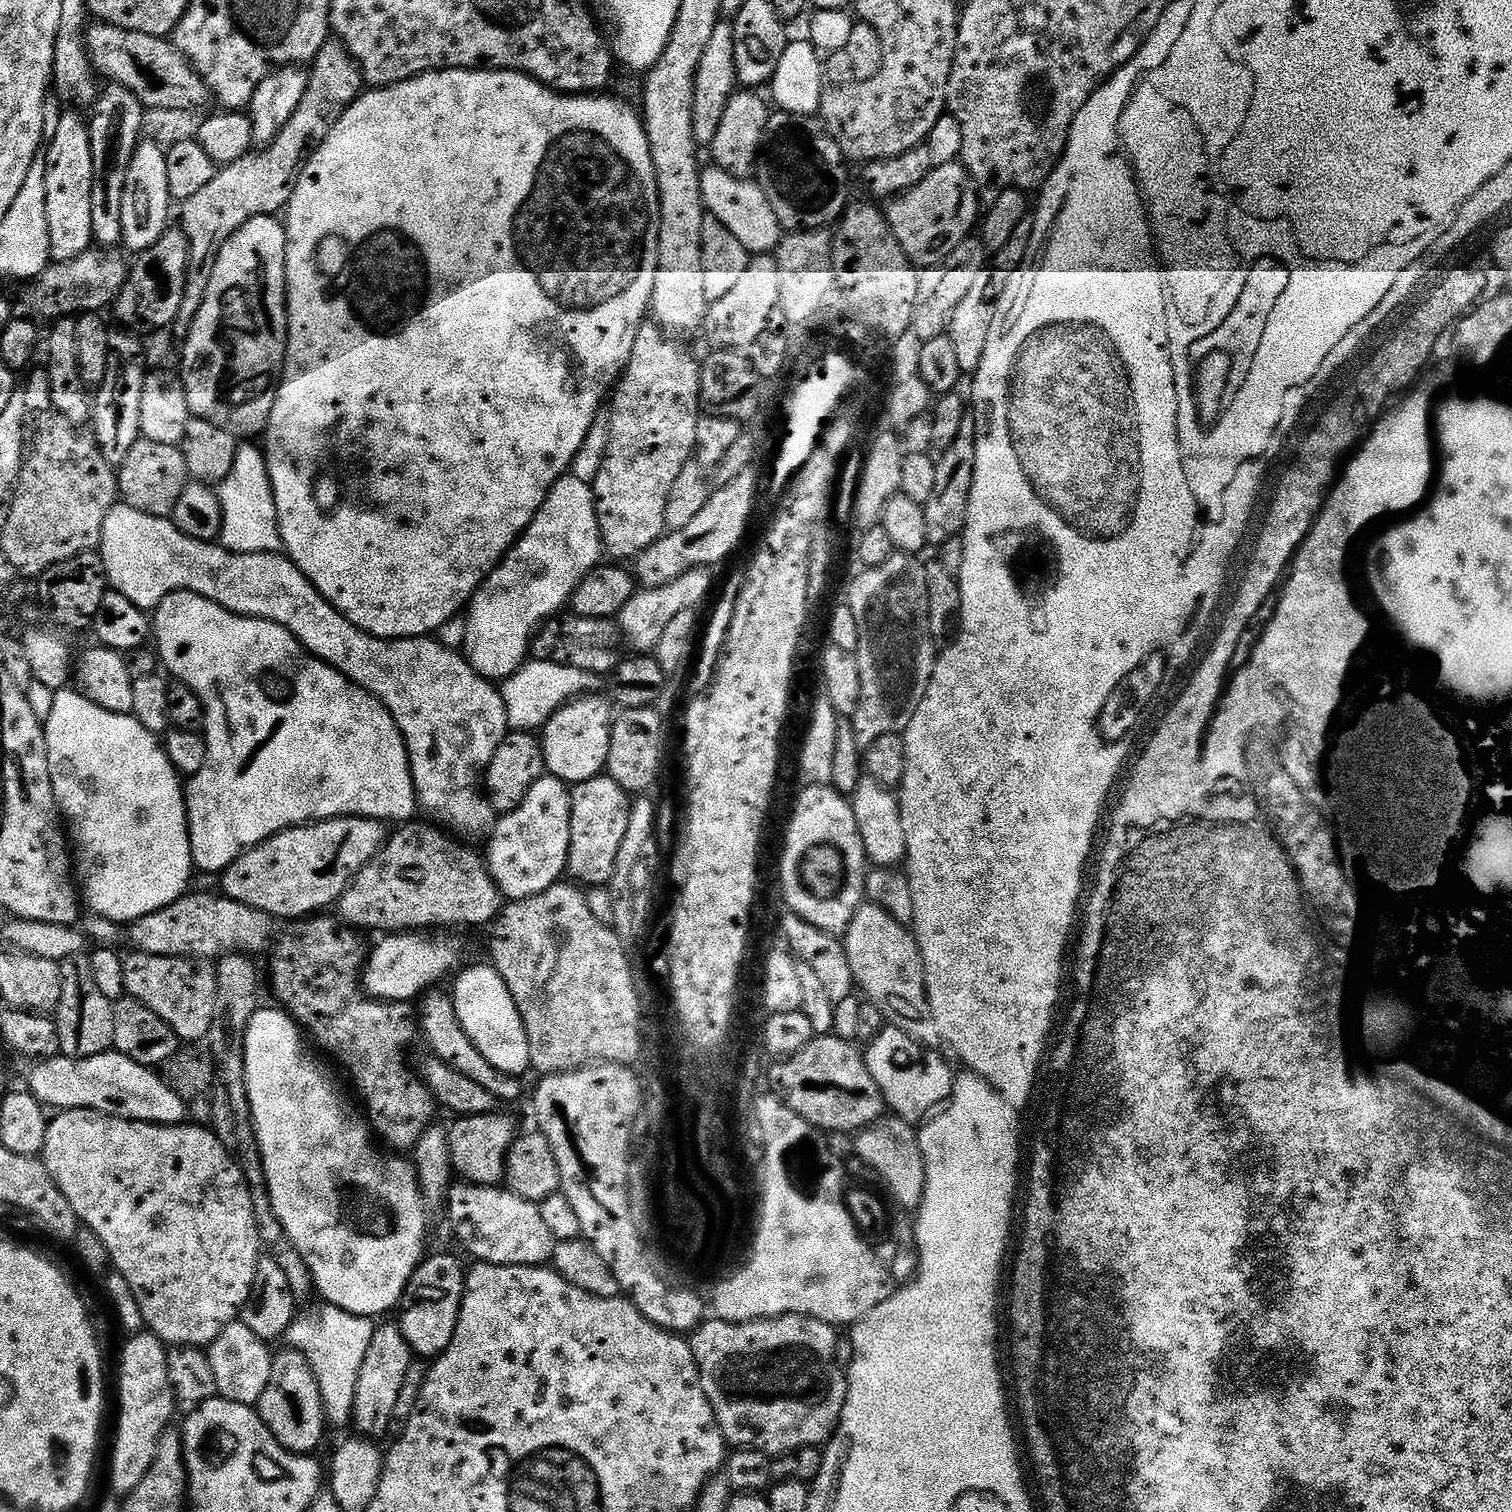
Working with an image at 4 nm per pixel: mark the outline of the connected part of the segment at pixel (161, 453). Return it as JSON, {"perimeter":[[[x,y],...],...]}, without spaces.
{"perimeter":[[[141,438],[134,442],[134,450],[130,450],[125,460],[118,467],[119,499],[134,510],[142,510],[142,514],[171,517],[178,506],[178,498],[182,498],[182,490],[190,482],[186,470],[186,458],[177,446],[162,446],[162,442],[150,442]]]}

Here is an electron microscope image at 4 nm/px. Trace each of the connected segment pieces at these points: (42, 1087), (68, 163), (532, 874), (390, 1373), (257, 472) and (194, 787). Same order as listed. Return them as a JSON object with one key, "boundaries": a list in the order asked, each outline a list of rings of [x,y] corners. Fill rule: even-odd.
{"boundaries":[[[[109,1050],[85,1060],[53,1058],[31,1065],[27,1091],[31,1092],[41,1105],[55,1110],[82,1108],[105,1116],[116,1116],[120,1120],[131,1120],[141,1124],[180,1126],[189,1119],[188,1107],[165,1084],[163,1075],[156,1076],[151,1067],[139,1064],[122,1053]]],[[[76,112],[62,113],[46,144],[46,225],[49,227],[49,250],[53,261],[73,260],[93,247],[91,191],[98,180],[93,151],[90,124]]],[[[543,783],[528,791],[528,797],[514,812],[507,813],[499,821],[500,840],[487,841],[486,863],[492,880],[499,888],[501,897],[509,901],[529,900],[542,894],[565,875],[570,796],[565,792],[547,792]]],[[[395,1323],[380,1324],[374,1330],[374,1338],[370,1338],[370,1347],[366,1349],[366,1359],[362,1362],[362,1370],[358,1370],[358,1386],[354,1390],[354,1406],[351,1423],[361,1437],[376,1438],[394,1424],[395,1407],[401,1393],[403,1379],[409,1370],[414,1357],[399,1327]]],[[[244,442],[237,447],[234,466],[225,480],[218,485],[218,495],[222,506],[222,526],[219,543],[232,552],[280,552],[280,527],[278,510],[274,502],[274,490],[270,482],[264,453],[252,442]]],[[[172,592],[154,612],[154,636],[159,659],[173,672],[181,684],[190,686],[204,707],[202,735],[208,743],[206,762],[198,774],[187,781],[184,805],[188,808],[188,837],[192,847],[192,863],[204,872],[223,873],[250,848],[256,848],[271,836],[287,832],[290,828],[321,820],[334,820],[337,816],[367,816],[370,820],[408,822],[417,815],[416,791],[412,781],[412,767],[408,761],[408,747],[398,730],[394,718],[376,696],[352,683],[337,668],[307,652],[304,647],[282,626],[269,620],[255,620],[253,616],[235,616],[213,600],[207,600],[193,592]]]]}

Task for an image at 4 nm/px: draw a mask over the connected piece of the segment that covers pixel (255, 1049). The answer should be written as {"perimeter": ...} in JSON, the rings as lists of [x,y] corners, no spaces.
{"perimeter":[[[279,1007],[257,1008],[254,1018],[250,1018],[250,1026],[246,1030],[246,1042],[244,1043],[244,1065],[246,1066],[246,1097],[247,1106],[252,1113],[253,1130],[256,1131],[257,1144],[260,1147],[261,1158],[264,1160],[265,1182],[268,1184],[269,1197],[272,1199],[274,1214],[278,1222],[285,1228],[290,1242],[304,1256],[309,1274],[312,1276],[312,1283],[315,1291],[321,1292],[327,1303],[333,1304],[336,1308],[346,1310],[355,1316],[366,1316],[377,1318],[383,1312],[388,1312],[392,1307],[395,1309],[401,1303],[404,1292],[411,1282],[416,1268],[425,1259],[424,1239],[428,1236],[428,1212],[426,1201],[420,1191],[418,1177],[413,1165],[404,1161],[405,1157],[400,1154],[389,1154],[387,1151],[379,1152],[372,1145],[374,1141],[370,1125],[363,1115],[340,1093],[340,1088],[328,1077],[328,1072],[320,1068],[320,1064],[304,1049],[305,1037],[295,1020],[287,1012]]]}

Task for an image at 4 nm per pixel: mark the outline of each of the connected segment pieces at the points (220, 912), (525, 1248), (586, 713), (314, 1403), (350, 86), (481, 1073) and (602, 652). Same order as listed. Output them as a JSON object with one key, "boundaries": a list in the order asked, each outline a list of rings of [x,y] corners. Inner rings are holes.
{"boundaries":[[[[194,892],[181,896],[161,912],[144,916],[131,925],[132,944],[137,948],[137,953],[146,956],[219,958],[229,954],[269,951],[273,943],[273,917],[237,900],[229,900],[223,894],[211,896],[208,892]]],[[[456,1182],[446,1193],[448,1220],[460,1244],[476,1262],[535,1268],[549,1263],[557,1240],[542,1219],[539,1203],[509,1192],[504,1186],[481,1186]]],[[[600,694],[583,695],[562,705],[542,728],[547,775],[575,786],[601,775],[608,765],[614,712]]],[[[287,1351],[275,1353],[269,1384],[259,1400],[258,1411],[270,1434],[274,1434],[274,1438],[287,1452],[312,1454],[323,1442],[326,1429],[322,1394],[310,1362],[306,1362],[300,1352]]],[[[329,42],[322,46],[322,50],[316,55],[316,59],[310,68],[306,94],[302,94],[302,102],[298,102],[298,110],[286,122],[286,126],[274,138],[274,142],[267,145],[263,150],[253,151],[251,154],[241,158],[238,162],[221,167],[217,171],[214,182],[208,183],[203,190],[198,190],[194,198],[183,201],[184,221],[182,227],[190,254],[188,255],[188,281],[186,290],[182,298],[182,310],[178,310],[175,327],[181,330],[187,329],[192,320],[196,317],[196,311],[200,309],[200,304],[204,300],[204,292],[208,289],[208,274],[212,264],[216,261],[216,255],[220,253],[220,247],[229,240],[250,218],[259,216],[276,216],[283,213],[288,207],[288,200],[292,197],[292,191],[296,185],[296,177],[304,168],[304,163],[312,157],[316,147],[324,141],[326,134],[342,118],[342,114],[356,100],[362,92],[362,77],[351,56],[344,50],[343,44],[339,42]]],[[[440,990],[427,993],[421,999],[420,1008],[418,1006],[418,1026],[423,1039],[425,1036],[433,1051],[431,1053],[452,1069],[458,1070],[459,1073],[473,1079],[474,1082],[478,1083],[478,1086],[485,1087],[497,1101],[504,1102],[504,1100],[514,1099],[518,1094],[517,1084],[519,1083],[513,1077],[494,1069],[494,1066],[490,1066],[486,1062],[486,1058],[479,1054],[477,1048],[473,1046],[465,1032],[461,1030],[451,997],[447,993],[442,994],[436,991]]],[[[568,614],[565,620],[552,618],[533,635],[530,641],[530,652],[537,660],[547,660],[550,663],[566,667],[576,667],[578,670],[604,678],[607,672],[615,673],[622,663],[622,655],[616,649],[618,628],[611,619],[599,620]]]]}

